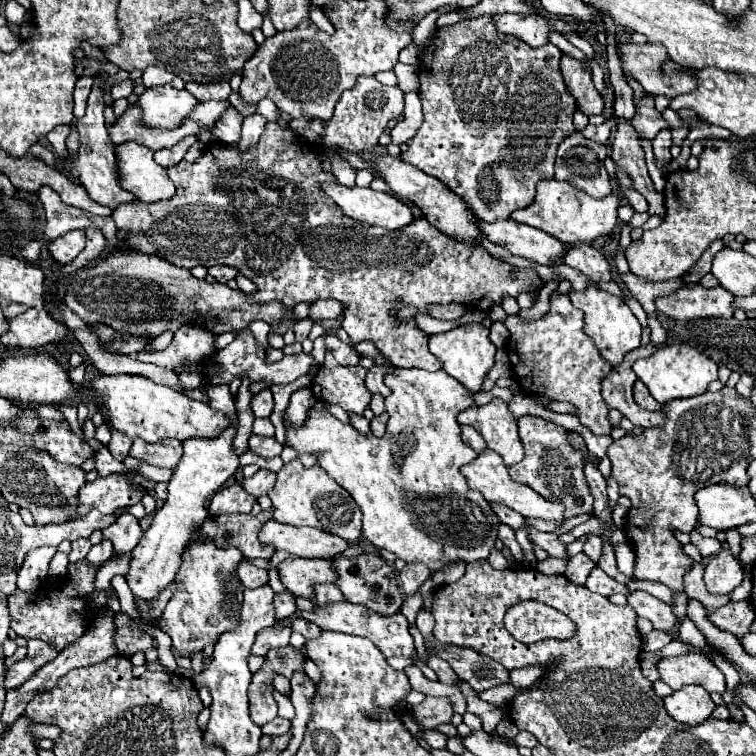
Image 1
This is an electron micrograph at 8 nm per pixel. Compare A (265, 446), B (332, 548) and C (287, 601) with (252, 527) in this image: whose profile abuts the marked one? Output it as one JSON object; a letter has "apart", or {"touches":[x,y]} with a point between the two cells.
{"A":"apart","B":{"touches":[262,541]},"C":"apart"}

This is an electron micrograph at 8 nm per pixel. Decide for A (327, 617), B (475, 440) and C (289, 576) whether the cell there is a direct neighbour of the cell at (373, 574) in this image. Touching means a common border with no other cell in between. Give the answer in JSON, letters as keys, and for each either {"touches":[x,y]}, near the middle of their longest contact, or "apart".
{"A":{"touches":[369,608]},"B":"apart","C":{"touches":[334,571]}}

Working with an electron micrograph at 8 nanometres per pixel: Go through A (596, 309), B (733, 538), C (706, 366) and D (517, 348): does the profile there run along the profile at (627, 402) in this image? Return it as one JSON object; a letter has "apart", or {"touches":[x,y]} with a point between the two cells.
{"A":{"touches":[625,356]},"B":"apart","C":{"touches":[637,360]},"D":{"touches":[600,389]}}

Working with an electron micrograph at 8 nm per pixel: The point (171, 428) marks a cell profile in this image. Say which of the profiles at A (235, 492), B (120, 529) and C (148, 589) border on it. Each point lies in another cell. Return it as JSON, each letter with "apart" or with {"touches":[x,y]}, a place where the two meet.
{"A":"apart","B":"apart","C":{"touches":[221,432]}}

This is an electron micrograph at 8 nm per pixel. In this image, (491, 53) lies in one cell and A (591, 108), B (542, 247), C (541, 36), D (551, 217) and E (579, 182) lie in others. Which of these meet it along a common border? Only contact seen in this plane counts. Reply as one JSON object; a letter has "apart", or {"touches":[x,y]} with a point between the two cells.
{"A":{"touches":[565,82]},"B":{"touches":[494,221]},"C":{"touches":[515,36]},"D":{"touches":[533,198]},"E":{"touches":[553,167]}}

